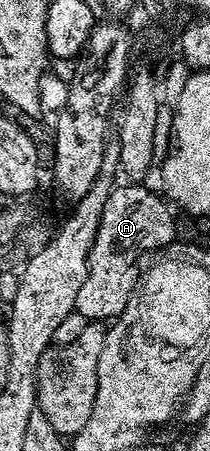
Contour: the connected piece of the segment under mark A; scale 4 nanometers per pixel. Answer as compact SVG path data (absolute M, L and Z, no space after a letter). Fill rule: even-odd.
M141 183L125 184L129 185L118 184L114 187L107 199L107 205L103 207L103 217L99 219L99 229L95 235L95 243L91 247L87 277L83 279L83 287L79 287L76 310L82 313L86 322L89 323L105 323L117 318L127 306L127 301L131 298L132 291L138 283L137 260L144 253L149 255L161 249L162 246L169 245L175 237L173 217L169 214L170 206L160 196L157 198L151 190L144 189Z

